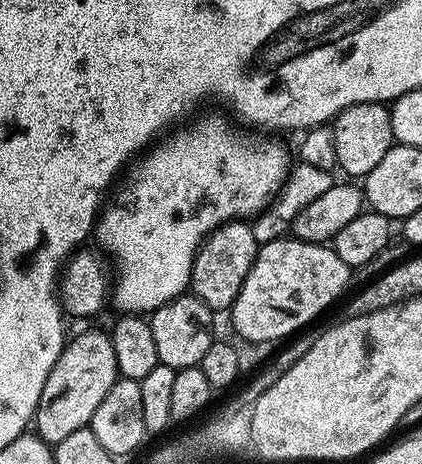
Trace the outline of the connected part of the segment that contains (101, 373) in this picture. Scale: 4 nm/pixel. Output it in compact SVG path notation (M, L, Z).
M82 331L75 339L73 336L52 367L52 373L48 373L48 381L44 381L38 409L33 417L38 436L48 444L57 445L64 441L64 437L76 433L76 429L87 426L92 413L96 413L100 401L104 401L108 394L108 389L112 389L119 378L114 341L107 332L105 335L102 331Z

